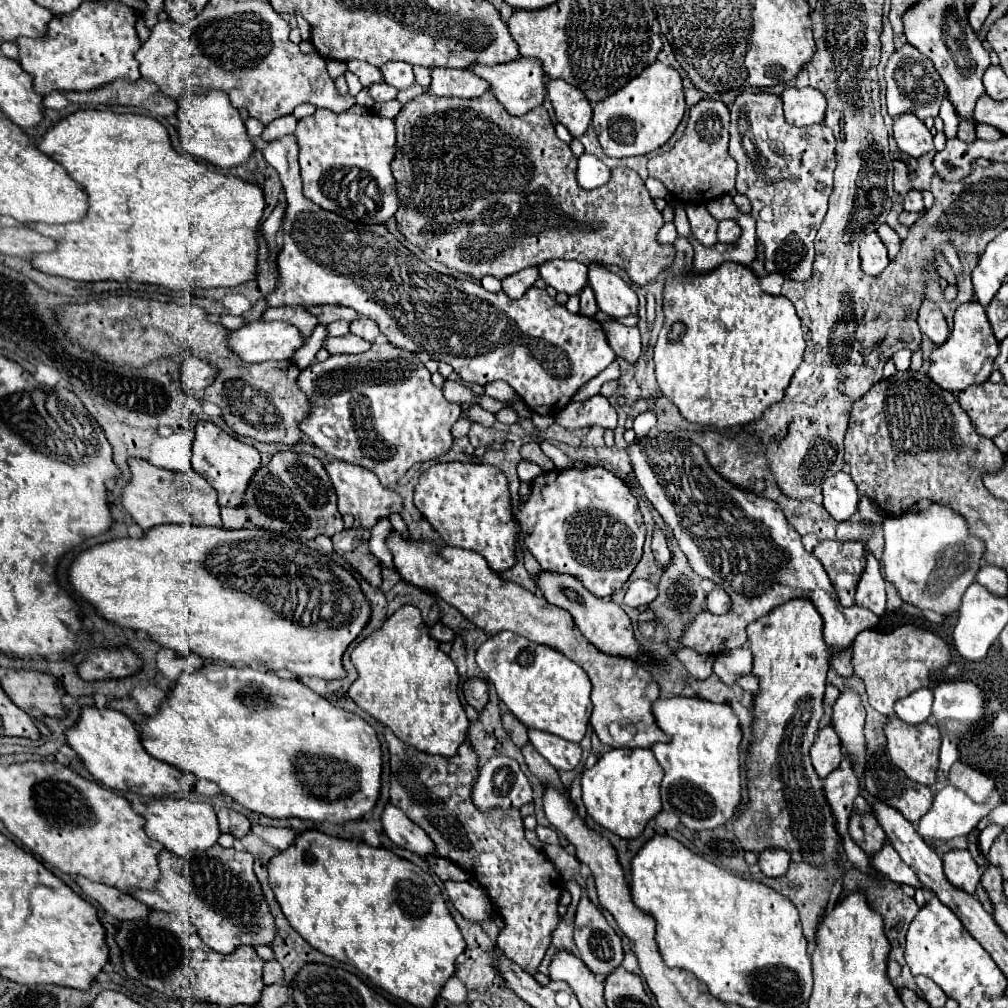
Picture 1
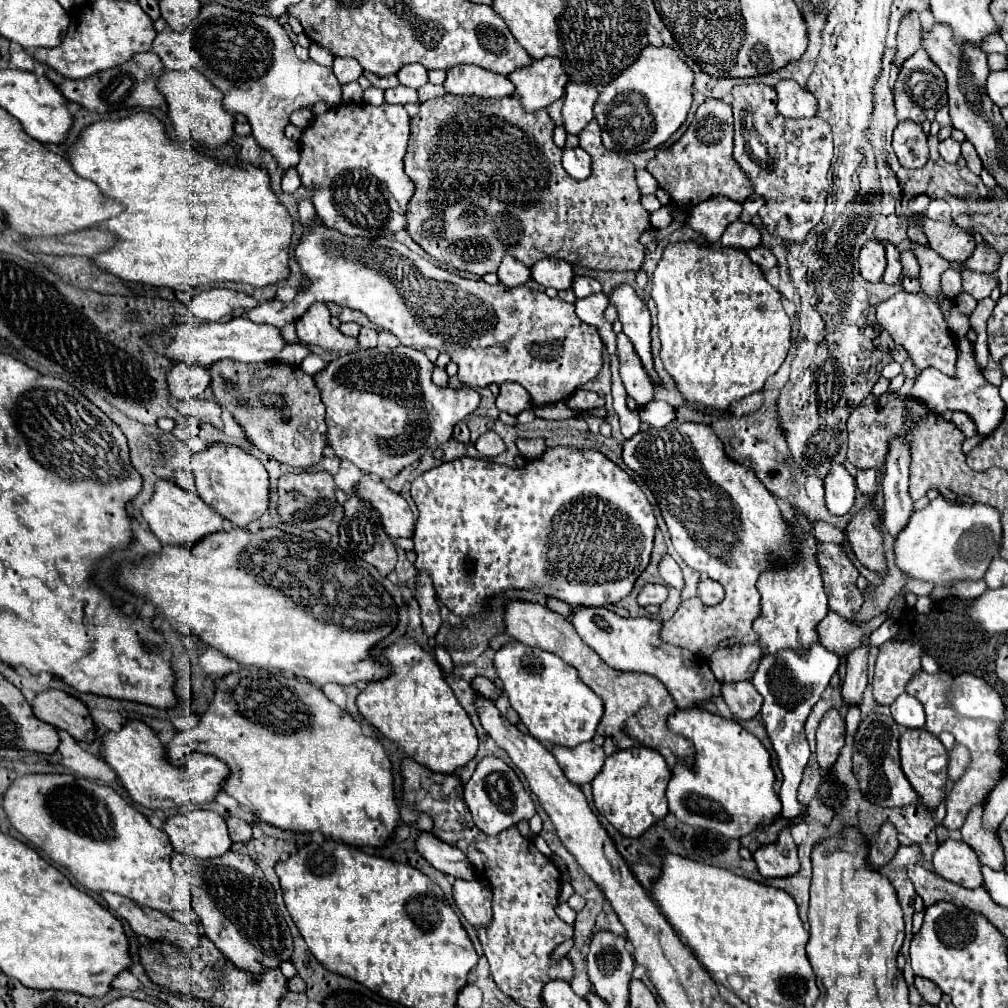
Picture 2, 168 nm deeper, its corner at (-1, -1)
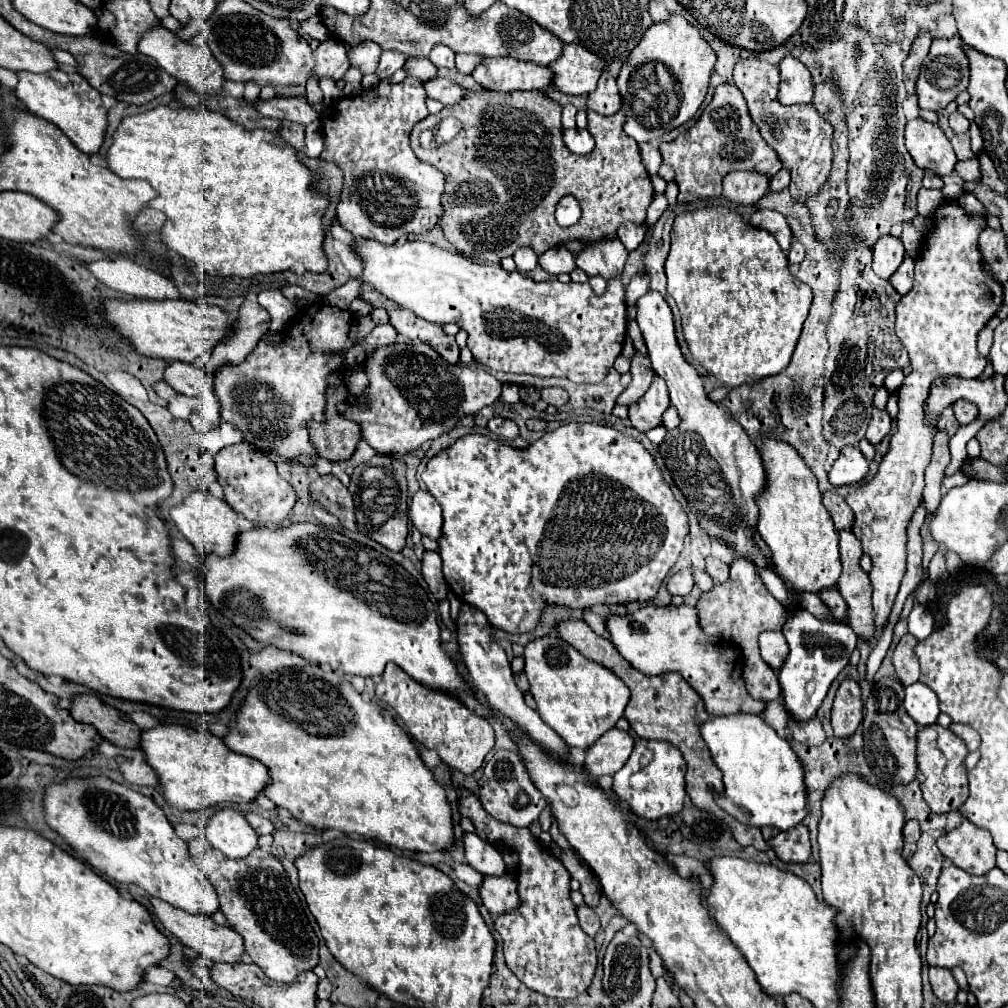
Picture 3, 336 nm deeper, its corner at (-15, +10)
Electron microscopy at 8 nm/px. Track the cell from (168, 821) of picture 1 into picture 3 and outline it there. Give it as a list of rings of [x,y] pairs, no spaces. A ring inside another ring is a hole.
[[[234,809],[218,811],[206,823],[206,837],[214,849],[220,849],[232,859],[244,859],[258,847],[258,833]]]

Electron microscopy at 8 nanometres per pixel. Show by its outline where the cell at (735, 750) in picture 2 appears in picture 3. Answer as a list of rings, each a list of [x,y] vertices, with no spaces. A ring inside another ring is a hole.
[[[756,715],[714,717],[700,727],[714,763],[724,773],[724,795],[716,803],[744,825],[772,825],[788,831],[808,815],[804,765],[790,743]]]

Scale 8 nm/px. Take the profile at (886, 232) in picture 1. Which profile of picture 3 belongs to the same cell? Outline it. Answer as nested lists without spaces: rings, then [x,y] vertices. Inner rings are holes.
[[[906,255],[904,263],[898,267],[898,271],[890,277],[890,283],[892,287],[900,293],[900,295],[906,295],[910,289],[912,289],[912,281],[914,281],[914,261],[912,257]]]

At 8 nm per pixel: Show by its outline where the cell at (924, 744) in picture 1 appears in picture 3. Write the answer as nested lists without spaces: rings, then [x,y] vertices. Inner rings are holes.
[[[934,723],[918,731],[918,771],[922,775],[920,789],[934,813],[958,811],[958,807],[966,801],[968,797],[968,779],[964,765],[966,755],[968,755],[966,743],[960,737],[956,737],[950,729],[944,729],[938,723]]]

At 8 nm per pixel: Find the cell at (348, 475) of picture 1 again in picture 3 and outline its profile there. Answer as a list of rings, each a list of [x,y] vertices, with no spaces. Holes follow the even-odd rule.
[[[418,491],[410,503],[410,511],[408,511],[414,527],[426,535],[432,537],[434,541],[440,539],[442,535],[442,509],[438,505],[438,501],[430,495],[430,491]]]

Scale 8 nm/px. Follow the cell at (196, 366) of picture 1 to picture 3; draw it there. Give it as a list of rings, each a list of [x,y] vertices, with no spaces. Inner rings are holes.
[[[170,363],[164,371],[164,381],[182,395],[194,395],[194,385],[198,385],[204,379],[206,371],[198,369],[194,365],[188,363]]]

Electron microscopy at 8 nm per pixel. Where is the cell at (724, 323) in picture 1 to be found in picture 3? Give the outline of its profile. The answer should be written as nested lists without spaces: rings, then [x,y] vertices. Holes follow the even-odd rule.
[[[702,207],[696,211],[686,211],[686,213],[678,215],[674,219],[674,225],[672,225],[672,249],[666,257],[666,275],[668,275],[668,295],[674,297],[678,309],[682,313],[682,327],[684,327],[688,347],[690,347],[694,359],[700,361],[700,365],[706,371],[710,371],[718,381],[722,381],[728,387],[738,387],[738,385],[748,383],[750,379],[758,381],[762,377],[776,375],[788,367],[788,361],[792,357],[792,349],[796,347],[796,341],[800,337],[800,329],[808,317],[808,309],[812,303],[812,289],[806,283],[798,281],[790,273],[784,251],[780,249],[778,241],[766,229],[758,229],[758,227],[748,225],[736,211],[732,211],[728,207]]]

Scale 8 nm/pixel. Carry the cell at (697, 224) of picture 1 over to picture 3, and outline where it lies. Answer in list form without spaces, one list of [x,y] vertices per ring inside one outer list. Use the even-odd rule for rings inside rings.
[[[732,171],[724,177],[722,195],[734,203],[752,205],[768,191],[770,179],[758,171]]]

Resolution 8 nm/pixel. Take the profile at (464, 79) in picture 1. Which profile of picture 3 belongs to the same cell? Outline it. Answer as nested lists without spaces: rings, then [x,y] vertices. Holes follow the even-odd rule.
[[[488,57],[476,67],[472,77],[482,87],[494,91],[542,91],[554,81],[550,67],[514,57]]]

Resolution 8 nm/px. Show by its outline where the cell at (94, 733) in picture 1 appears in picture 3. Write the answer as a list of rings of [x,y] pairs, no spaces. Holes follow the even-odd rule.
[[[158,725],[142,733],[142,751],[158,773],[164,799],[182,811],[204,811],[222,803],[250,803],[268,785],[268,767],[256,759],[230,751],[212,733],[200,733],[182,725]]]

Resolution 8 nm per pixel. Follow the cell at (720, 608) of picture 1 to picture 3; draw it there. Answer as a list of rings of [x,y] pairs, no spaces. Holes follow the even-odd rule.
[[[706,557],[706,571],[714,579],[714,583],[724,583],[728,579],[730,567],[724,561],[716,559],[716,557]]]

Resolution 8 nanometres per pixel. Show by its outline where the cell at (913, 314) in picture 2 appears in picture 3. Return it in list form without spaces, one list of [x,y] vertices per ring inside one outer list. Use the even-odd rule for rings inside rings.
[[[944,199],[940,207],[932,215],[932,225],[930,231],[924,235],[922,249],[918,257],[914,259],[914,287],[908,295],[904,295],[898,305],[896,305],[896,335],[902,341],[902,345],[908,351],[910,357],[910,373],[904,377],[900,391],[898,391],[898,429],[890,437],[890,447],[886,455],[880,461],[878,473],[874,475],[872,481],[864,481],[856,487],[852,487],[846,495],[846,503],[854,511],[854,525],[852,533],[860,539],[864,553],[872,557],[872,571],[870,571],[870,581],[872,581],[872,601],[874,601],[874,621],[878,633],[886,625],[886,619],[890,615],[892,603],[896,599],[900,581],[906,573],[906,527],[916,511],[916,507],[922,501],[922,489],[924,489],[924,469],[930,463],[932,457],[932,439],[938,433],[938,427],[926,421],[926,399],[932,389],[932,383],[936,379],[948,379],[948,377],[960,377],[960,379],[974,379],[978,377],[988,359],[982,357],[976,349],[976,335],[980,329],[998,313],[1002,301],[1004,301],[1004,291],[1002,285],[992,277],[990,267],[986,265],[984,257],[980,257],[978,249],[978,235],[986,227],[986,217],[982,215],[972,215],[960,207],[956,199]]]

